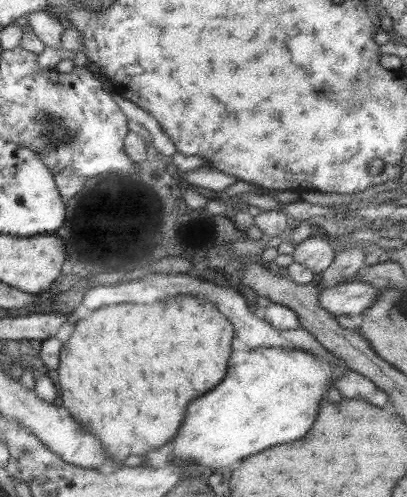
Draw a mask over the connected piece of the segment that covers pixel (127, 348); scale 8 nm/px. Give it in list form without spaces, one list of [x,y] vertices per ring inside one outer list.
[[[183,296],[183,298],[169,298],[163,302],[153,302],[153,304],[119,304],[119,306],[105,306],[99,310],[82,313],[80,319],[75,322],[73,332],[68,339],[62,344],[59,353],[59,367],[57,371],[57,386],[61,390],[61,407],[65,408],[71,418],[83,426],[87,432],[91,432],[95,438],[99,438],[101,446],[103,446],[103,454],[113,462],[112,467],[123,466],[123,461],[127,456],[144,456],[151,450],[157,450],[160,446],[170,442],[175,436],[177,428],[183,422],[183,414],[185,414],[185,406],[189,404],[189,400],[195,400],[199,394],[205,394],[207,390],[211,390],[215,384],[221,382],[221,378],[226,376],[227,364],[230,358],[231,340],[234,338],[234,330],[231,323],[223,314],[207,304],[207,302],[199,302],[195,298]]]

